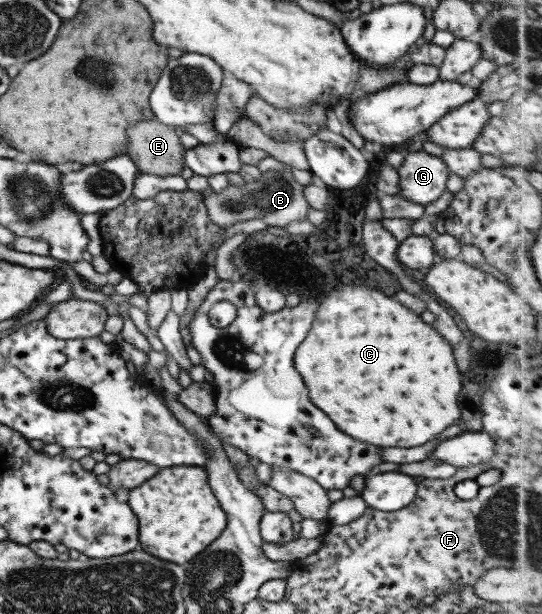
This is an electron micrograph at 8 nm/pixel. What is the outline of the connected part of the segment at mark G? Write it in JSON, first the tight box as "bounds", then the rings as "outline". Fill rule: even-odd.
{"bounds":[395,149,449,206],"outline":[[[422,149],[405,152],[395,172],[398,174],[398,196],[421,206],[440,197],[446,189],[445,181],[449,174],[440,156],[427,154]]]}

